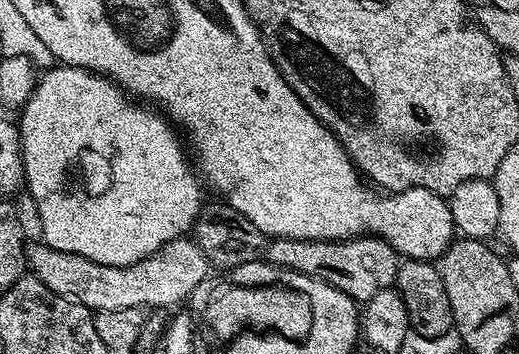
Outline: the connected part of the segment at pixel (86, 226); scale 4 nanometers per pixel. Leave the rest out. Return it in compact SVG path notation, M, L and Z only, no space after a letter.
M62 64L48 69L44 74L47 75L44 78L42 75L36 81L35 93L21 107L21 113L18 115L20 118L17 118L19 139L23 149L25 190L26 193L31 193L32 200L36 202L35 210L39 213L39 226L43 229L42 245L57 252L87 257L91 261L96 261L97 264L127 267L152 254L158 254L162 251L163 246L174 238L184 237L194 227L195 220L201 211L201 203L199 204L201 182L196 171L189 165L184 143L181 141L176 127L164 121L158 113L150 114L146 110L146 108L148 109L146 105L143 105L144 107L134 106L131 103L134 101L126 93L121 92L120 87L116 86L111 79L103 77L102 74L94 74L92 70L82 70L79 66L64 66Z

